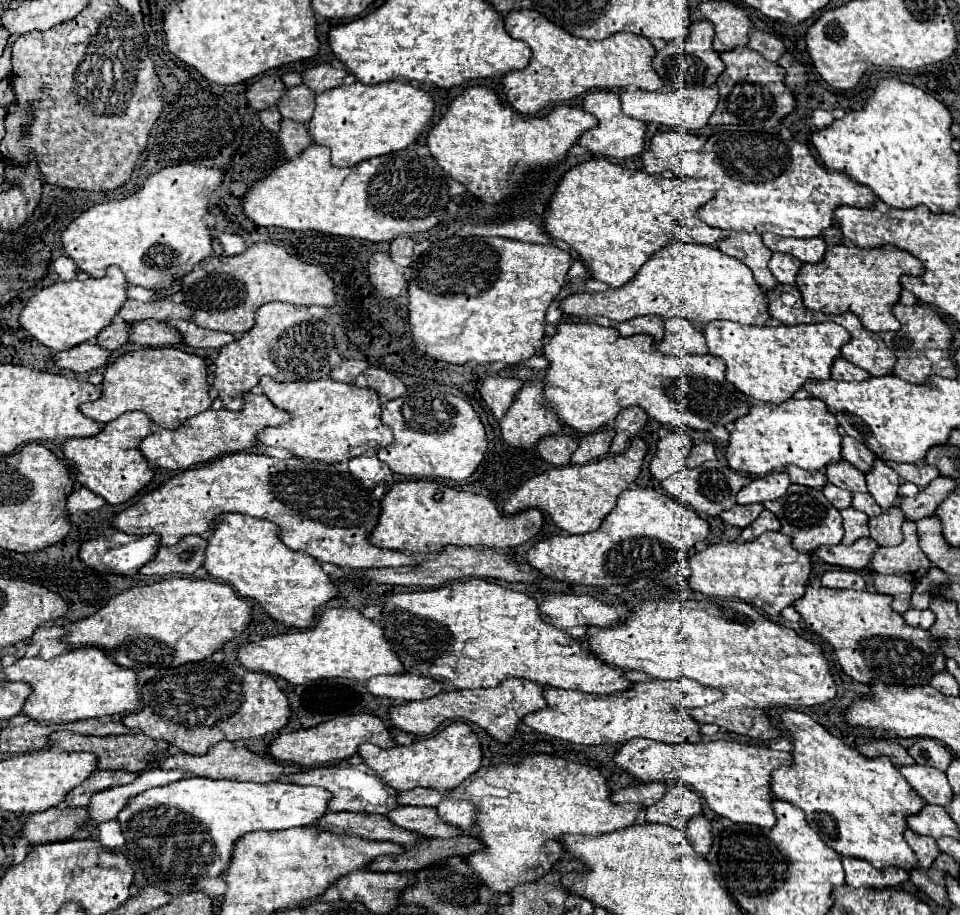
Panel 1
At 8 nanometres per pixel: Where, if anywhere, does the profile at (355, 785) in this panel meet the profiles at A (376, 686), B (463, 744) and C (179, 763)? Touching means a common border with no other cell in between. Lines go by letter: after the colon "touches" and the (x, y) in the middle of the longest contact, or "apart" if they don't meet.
A: apart
B: touches (379, 777)
C: touches (293, 772)

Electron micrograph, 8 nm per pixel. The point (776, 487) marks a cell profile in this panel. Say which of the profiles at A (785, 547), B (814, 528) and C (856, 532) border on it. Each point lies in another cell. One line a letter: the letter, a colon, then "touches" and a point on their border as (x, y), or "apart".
A: apart
B: touches (778, 497)
C: apart

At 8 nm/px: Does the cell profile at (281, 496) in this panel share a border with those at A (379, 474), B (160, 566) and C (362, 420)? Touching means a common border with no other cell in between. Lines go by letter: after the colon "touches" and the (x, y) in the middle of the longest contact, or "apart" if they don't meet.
A: touches (360, 479)
B: touches (182, 537)
C: touches (315, 460)

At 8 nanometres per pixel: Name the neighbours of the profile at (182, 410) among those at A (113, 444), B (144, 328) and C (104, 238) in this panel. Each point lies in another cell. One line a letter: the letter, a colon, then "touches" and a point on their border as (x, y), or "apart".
A: touches (130, 411)
B: touches (159, 346)
C: apart

